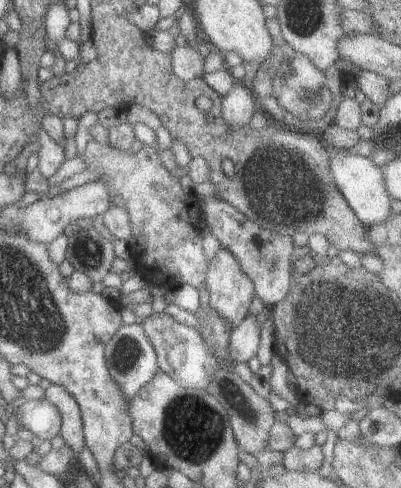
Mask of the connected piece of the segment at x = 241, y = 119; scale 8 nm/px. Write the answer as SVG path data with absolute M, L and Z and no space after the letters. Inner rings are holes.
M235 81L232 89L220 97L220 115L227 129L247 125L255 108L251 90L239 81Z

